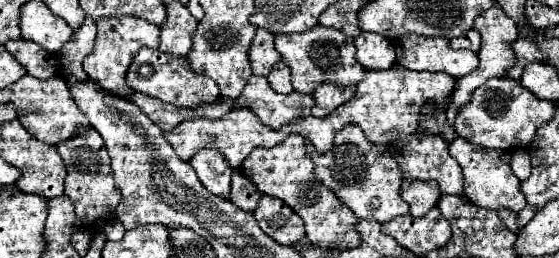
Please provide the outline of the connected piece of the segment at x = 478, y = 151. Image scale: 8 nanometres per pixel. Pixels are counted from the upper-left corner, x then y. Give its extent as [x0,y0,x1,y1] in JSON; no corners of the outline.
[450,137,526,211]

